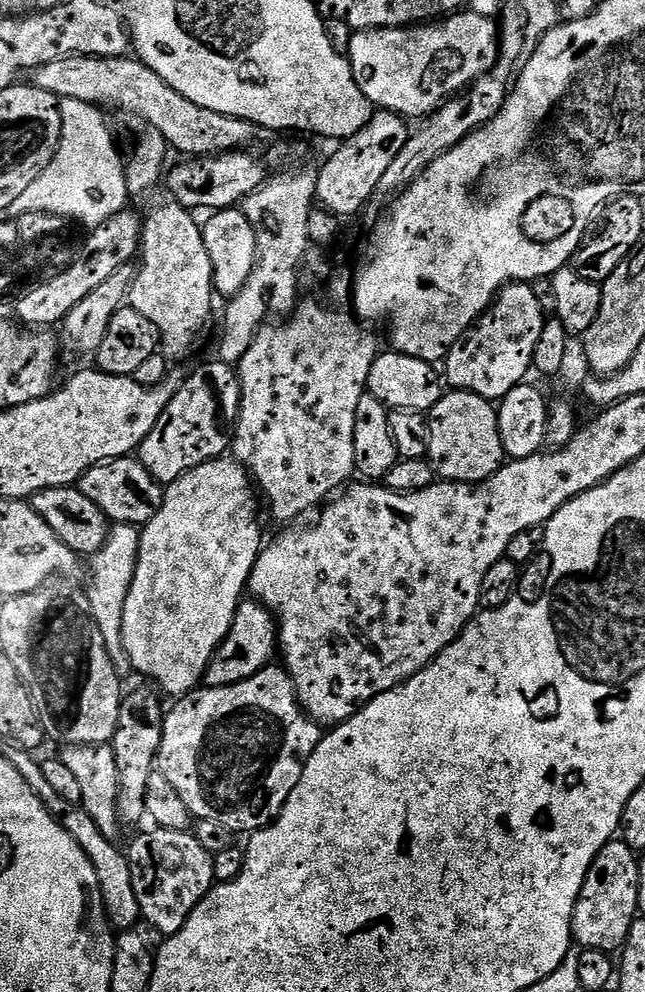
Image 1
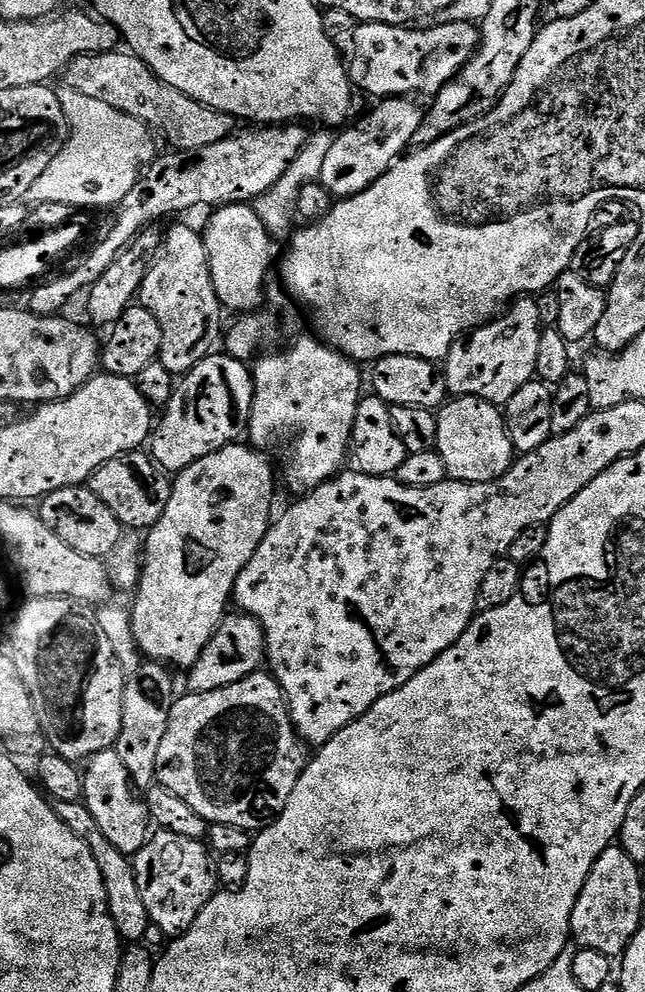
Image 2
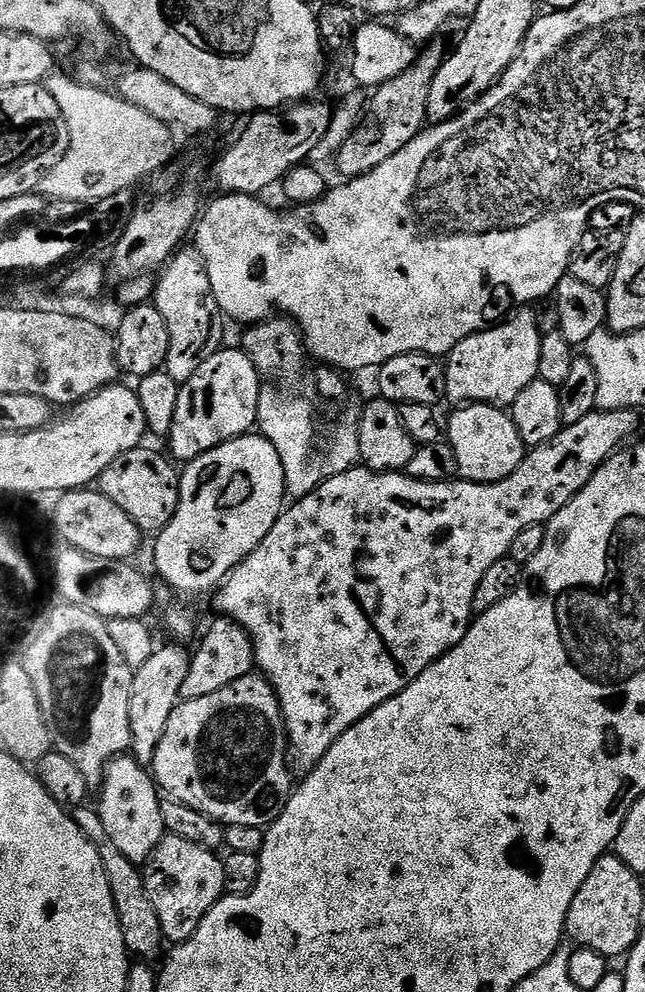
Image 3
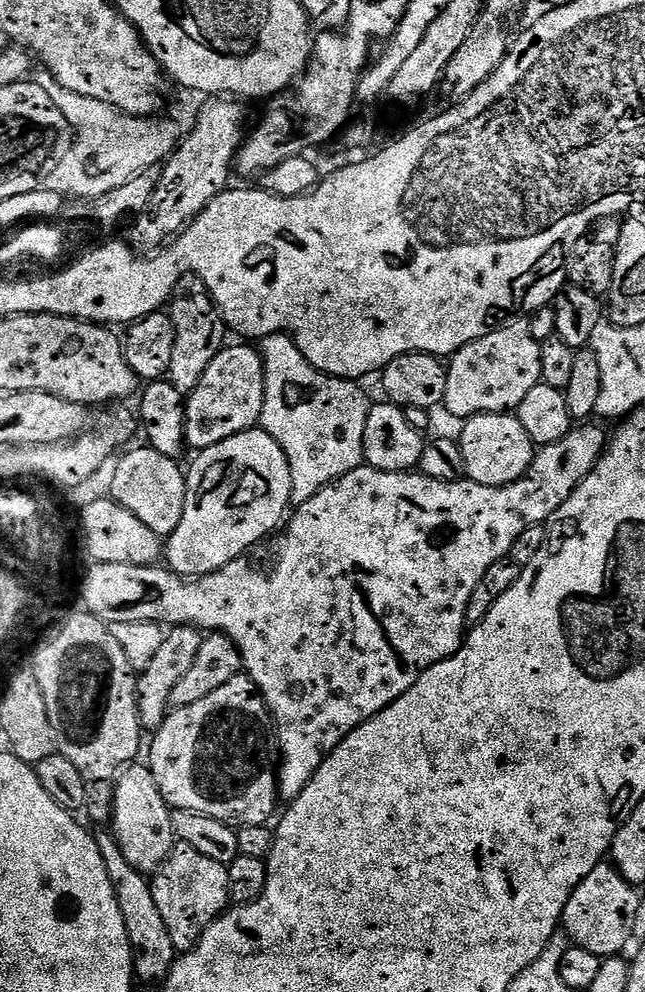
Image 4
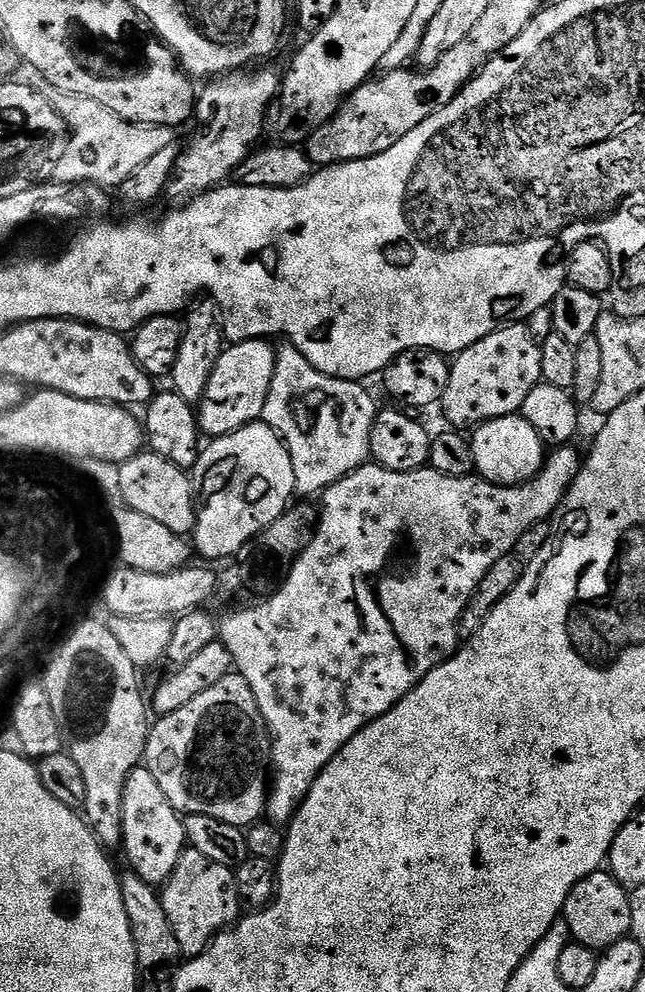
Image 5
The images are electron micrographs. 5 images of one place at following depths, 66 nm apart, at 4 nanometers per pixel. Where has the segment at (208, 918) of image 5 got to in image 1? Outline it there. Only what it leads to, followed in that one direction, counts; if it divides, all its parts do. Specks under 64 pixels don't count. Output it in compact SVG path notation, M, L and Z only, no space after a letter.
M153 827L152 832L144 832L132 845L127 845L126 855L130 862L130 874L134 874L134 895L138 897L138 906L143 923L157 928L161 937L176 936L178 930L186 926L193 910L206 898L206 894L216 884L212 855L198 843L191 831L179 832Z

